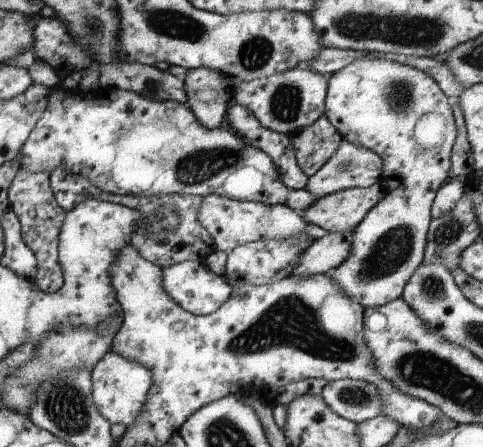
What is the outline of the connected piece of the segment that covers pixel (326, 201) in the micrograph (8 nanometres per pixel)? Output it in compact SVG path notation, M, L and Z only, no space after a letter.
M375 181L368 187L353 187L324 196L303 212L309 224L329 233L352 232L380 202L384 185Z

